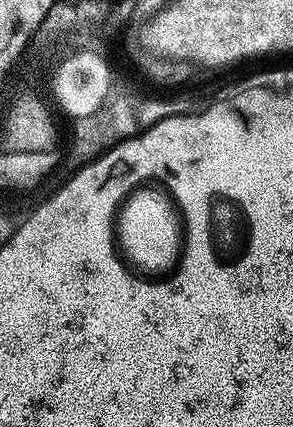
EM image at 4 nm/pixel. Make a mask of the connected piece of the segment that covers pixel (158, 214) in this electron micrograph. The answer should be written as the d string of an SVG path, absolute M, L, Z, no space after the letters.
M143 186L130 193L121 205L115 221L115 238L124 261L134 269L139 268L137 270L144 277L168 275L180 261L183 247L180 213L164 191L153 186Z

